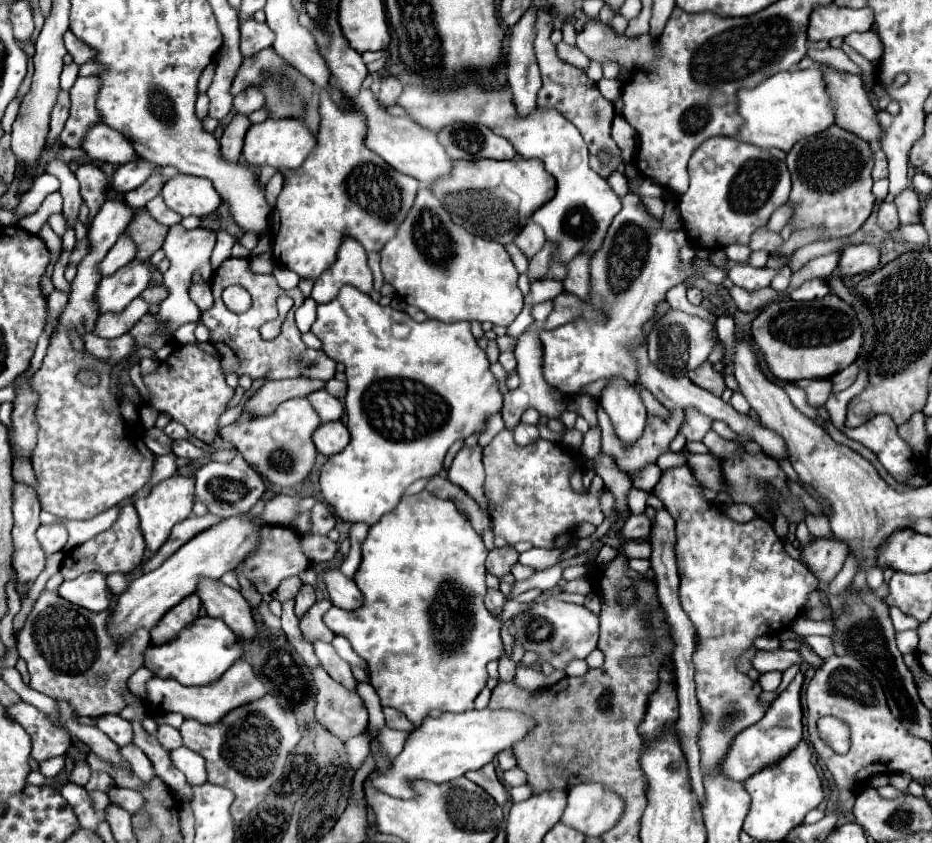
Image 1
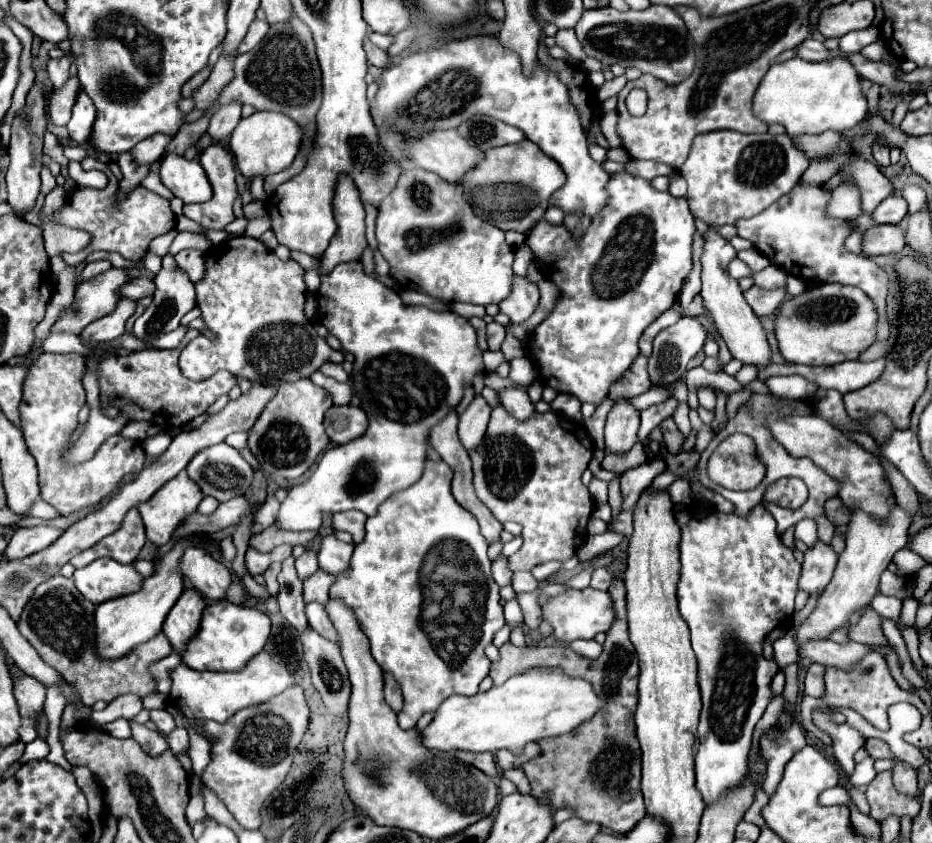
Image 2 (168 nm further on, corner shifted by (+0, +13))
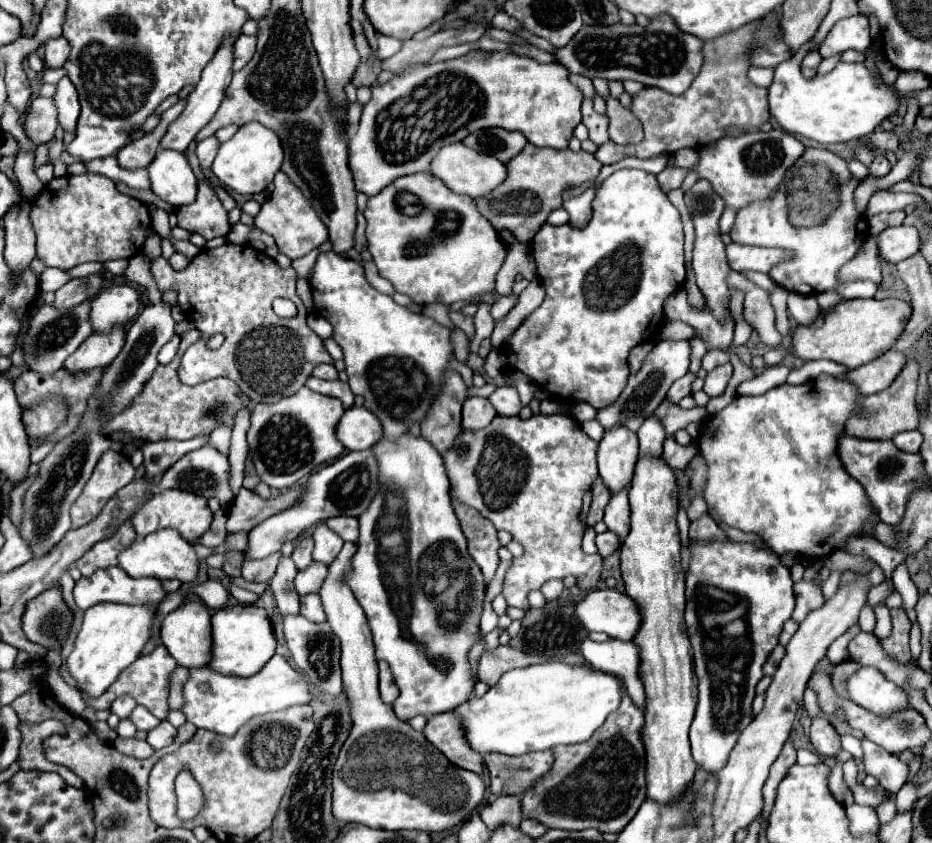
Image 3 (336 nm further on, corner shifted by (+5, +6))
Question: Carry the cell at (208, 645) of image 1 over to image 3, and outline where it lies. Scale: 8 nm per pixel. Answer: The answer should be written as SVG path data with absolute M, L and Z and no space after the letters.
M255 605L221 607L211 617L211 629L213 629L213 647L209 667L221 675L251 677L259 673L261 667L275 653L275 635L271 629L271 621L261 607Z

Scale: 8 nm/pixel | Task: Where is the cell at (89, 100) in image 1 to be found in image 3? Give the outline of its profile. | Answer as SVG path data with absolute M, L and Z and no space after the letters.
M47 97L33 99L27 119L25 119L27 137L35 145L41 145L41 143L47 143L55 135L57 127L59 127L59 119L57 119L55 101Z

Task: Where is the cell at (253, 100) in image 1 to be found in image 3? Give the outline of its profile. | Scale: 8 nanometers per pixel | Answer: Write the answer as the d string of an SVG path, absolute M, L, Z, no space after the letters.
M207 137L197 143L197 157L199 157L199 163L203 169L211 167L211 163L219 151L219 145L221 145L221 141L217 137Z

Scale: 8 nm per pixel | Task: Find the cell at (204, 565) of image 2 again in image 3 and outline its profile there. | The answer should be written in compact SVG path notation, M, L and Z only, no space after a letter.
M157 531L137 541L119 555L119 565L131 577L155 577L155 579L179 579L181 583L195 583L199 579L199 559L191 543L187 543L175 531Z

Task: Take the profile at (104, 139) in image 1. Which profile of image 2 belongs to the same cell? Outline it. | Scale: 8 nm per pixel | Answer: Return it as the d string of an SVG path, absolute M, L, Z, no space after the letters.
M80 90L76 96L76 104L72 108L72 118L66 126L70 132L70 138L80 146L88 144L88 136L92 132L94 120L96 120L96 108L94 108L90 96L84 90Z

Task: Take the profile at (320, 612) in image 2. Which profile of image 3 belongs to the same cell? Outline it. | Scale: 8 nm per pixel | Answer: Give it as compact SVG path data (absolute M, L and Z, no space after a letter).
M303 595L301 597L301 615L313 623L325 621L325 613L323 613L323 607L321 607L317 595Z

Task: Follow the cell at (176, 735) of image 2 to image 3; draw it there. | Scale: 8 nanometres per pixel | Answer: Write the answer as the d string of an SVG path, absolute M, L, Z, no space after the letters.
M161 721L161 725L159 725L159 727L155 727L155 729L151 729L151 731L149 731L147 743L149 743L153 749L161 749L161 747L165 747L165 745L173 743L175 735L177 735L177 729L175 729L171 723Z

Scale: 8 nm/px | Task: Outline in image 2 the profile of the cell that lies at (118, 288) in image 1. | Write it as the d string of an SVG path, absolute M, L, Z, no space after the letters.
M110 268L108 272L94 276L92 280L76 286L76 294L70 306L52 324L52 332L80 334L90 322L110 314L118 304L118 292L128 282L128 272L122 268Z

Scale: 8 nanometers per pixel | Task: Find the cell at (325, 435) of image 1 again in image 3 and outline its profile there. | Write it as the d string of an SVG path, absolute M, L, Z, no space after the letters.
M351 407L339 419L335 435L347 451L369 449L381 439L379 419L375 419L365 407Z

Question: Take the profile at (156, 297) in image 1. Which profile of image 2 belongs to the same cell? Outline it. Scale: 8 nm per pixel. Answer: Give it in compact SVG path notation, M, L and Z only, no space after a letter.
M144 276L132 278L130 282L126 282L118 290L120 298L128 298L128 300L134 300L134 302L138 302L144 296L152 296L152 294L154 294L154 282L150 278L144 278Z

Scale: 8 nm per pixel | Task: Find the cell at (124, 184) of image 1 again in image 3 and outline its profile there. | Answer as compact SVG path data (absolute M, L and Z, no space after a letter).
M233 37L231 39L223 39L221 47L217 49L215 57L211 59L211 63L203 69L199 83L189 93L185 111L179 115L177 121L171 123L169 131L163 135L163 139L159 143L159 149L173 149L173 151L181 151L183 153L189 147L189 143L195 139L195 135L199 133L199 129L211 121L211 117L219 109L219 103L223 101L223 95L225 95L227 85L231 83L231 73L233 73L233 69L231 69L233 67L233 43L235 43Z

